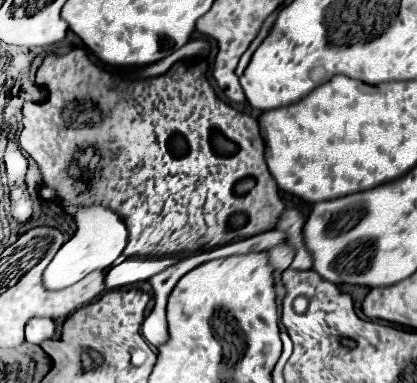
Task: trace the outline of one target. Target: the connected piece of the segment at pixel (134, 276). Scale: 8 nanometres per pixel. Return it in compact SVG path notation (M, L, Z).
M164 256L161 258L126 258L122 264L112 266L106 274L106 288L122 288L136 282L146 282L158 272L166 270L169 266L179 262L181 258Z

